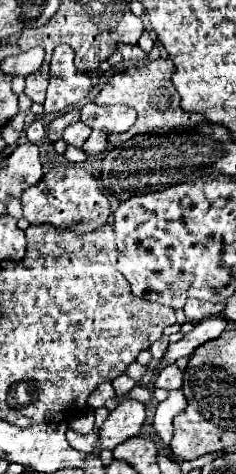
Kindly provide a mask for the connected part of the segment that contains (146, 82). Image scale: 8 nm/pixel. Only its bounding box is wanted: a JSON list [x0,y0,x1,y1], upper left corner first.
[96,58,186,146]

